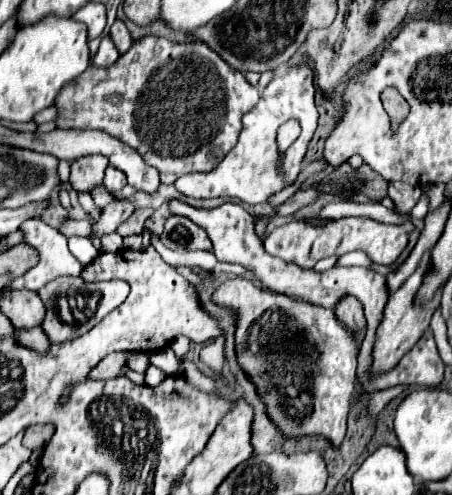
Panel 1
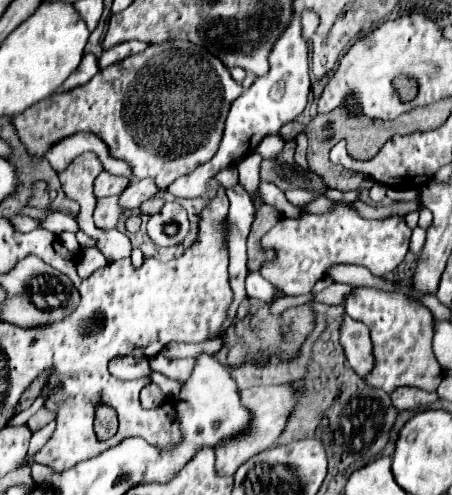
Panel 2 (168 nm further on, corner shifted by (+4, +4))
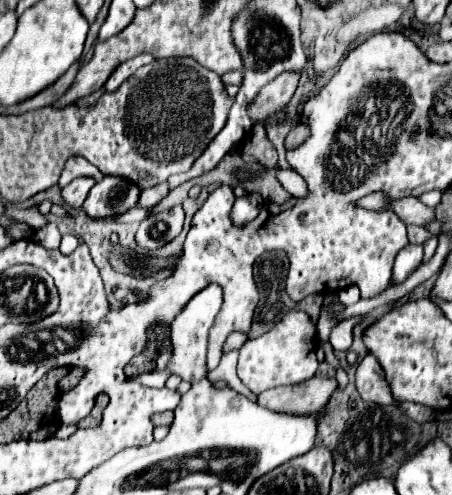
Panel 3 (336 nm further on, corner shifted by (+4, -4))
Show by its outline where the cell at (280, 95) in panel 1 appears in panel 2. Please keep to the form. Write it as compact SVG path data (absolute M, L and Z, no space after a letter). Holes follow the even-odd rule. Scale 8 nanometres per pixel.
M296 12L292 14L292 20L288 22L288 26L276 38L272 52L268 56L268 62L270 62L268 74L256 78L254 84L232 102L218 152L206 164L198 166L194 172L176 178L168 188L172 196L198 198L208 190L218 190L218 182L214 180L214 176L220 170L228 168L234 158L252 154L256 146L262 142L262 138L266 138L272 132L278 132L282 124L292 122L298 114L302 114L308 102L310 76L308 76L308 44L302 38L302 22Z

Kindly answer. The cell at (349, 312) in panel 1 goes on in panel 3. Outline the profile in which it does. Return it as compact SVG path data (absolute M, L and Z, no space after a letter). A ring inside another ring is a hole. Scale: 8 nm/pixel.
M368 352L358 368L356 368L356 388L366 402L376 402L376 404L398 404L392 394L390 386L384 378L384 370L380 368L380 362Z

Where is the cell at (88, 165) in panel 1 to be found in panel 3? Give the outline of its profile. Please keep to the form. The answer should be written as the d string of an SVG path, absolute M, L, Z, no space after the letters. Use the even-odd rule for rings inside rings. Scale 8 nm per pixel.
M80 176L80 178L72 180L66 188L62 188L64 202L68 206L72 206L72 208L80 208L84 204L84 200L86 200L86 196L88 196L88 192L90 192L90 188L94 184L96 184L96 180L90 178L90 176Z

